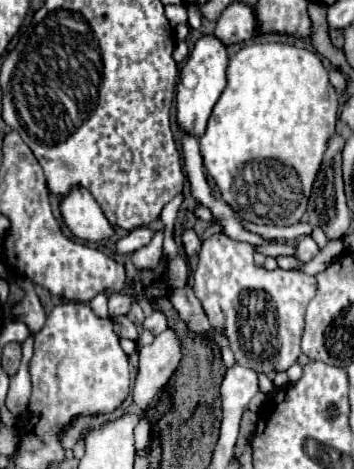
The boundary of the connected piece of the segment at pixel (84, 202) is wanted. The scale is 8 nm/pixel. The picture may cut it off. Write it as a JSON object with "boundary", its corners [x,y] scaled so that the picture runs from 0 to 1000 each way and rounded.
{"boundary":[[[206,399],[201,412],[172,424],[172,458],[206,501],[234,514],[274,518],[325,497],[263,416],[234,399]]]}

